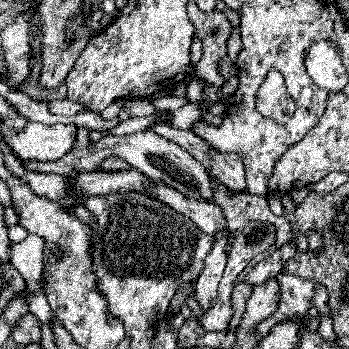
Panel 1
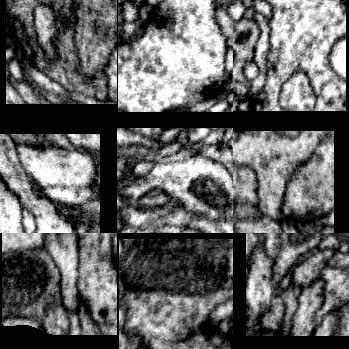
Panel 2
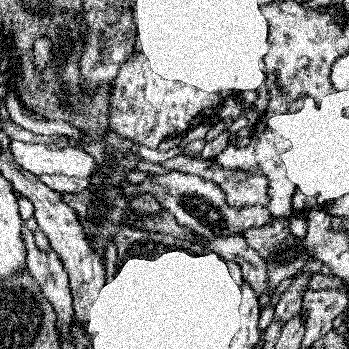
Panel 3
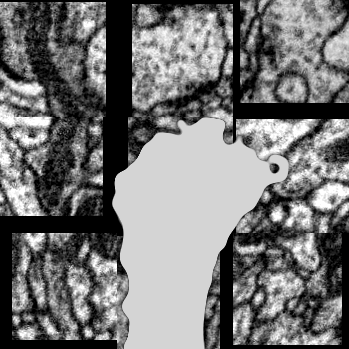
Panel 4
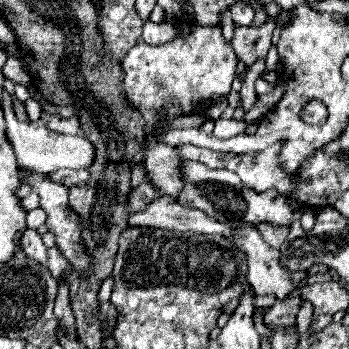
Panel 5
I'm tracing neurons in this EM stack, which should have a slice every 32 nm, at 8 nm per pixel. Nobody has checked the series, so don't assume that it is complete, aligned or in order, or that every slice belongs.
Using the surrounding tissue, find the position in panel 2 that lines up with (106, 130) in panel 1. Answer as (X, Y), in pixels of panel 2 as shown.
(160, 159)

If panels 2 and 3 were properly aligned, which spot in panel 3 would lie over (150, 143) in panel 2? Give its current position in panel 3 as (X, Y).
(147, 153)

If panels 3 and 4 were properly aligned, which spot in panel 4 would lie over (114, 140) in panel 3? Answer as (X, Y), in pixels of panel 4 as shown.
(82, 101)

